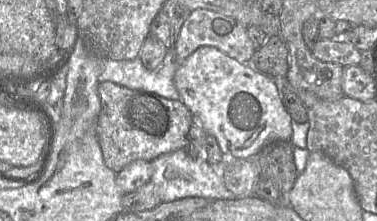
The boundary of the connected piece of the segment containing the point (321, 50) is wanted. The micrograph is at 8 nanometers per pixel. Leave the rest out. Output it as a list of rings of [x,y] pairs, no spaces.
[[[321,39],[310,50],[318,60],[343,67],[359,65],[361,61],[361,51],[349,41],[336,42],[331,39]]]

